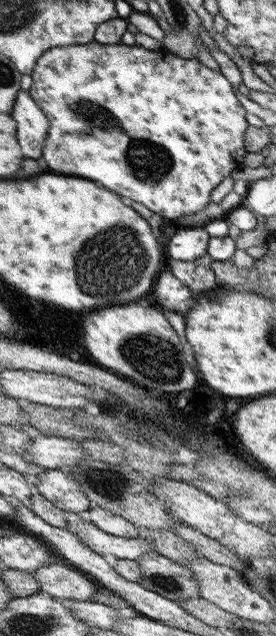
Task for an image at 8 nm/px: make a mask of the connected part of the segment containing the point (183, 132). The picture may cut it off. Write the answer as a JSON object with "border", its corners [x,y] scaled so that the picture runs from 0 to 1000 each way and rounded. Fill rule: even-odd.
{"border":[[[333,64],[301,71],[174,77],[130,94],[105,118],[116,131],[98,145],[145,175],[159,176],[178,193],[159,231],[152,231],[152,250],[174,256],[174,263],[225,275],[326,281],[424,307],[493,316],[493,319],[514,319],[522,325],[587,343],[634,347],[652,338],[725,332],[757,318],[761,300],[830,277],[841,267],[859,267],[877,261],[877,250],[895,239],[884,234],[880,212],[902,198],[884,187],[888,175],[848,151],[833,131],[801,118],[797,112],[750,108],[714,93],[663,93],[598,79],[551,80],[504,72],[431,68],[395,71]]]}

